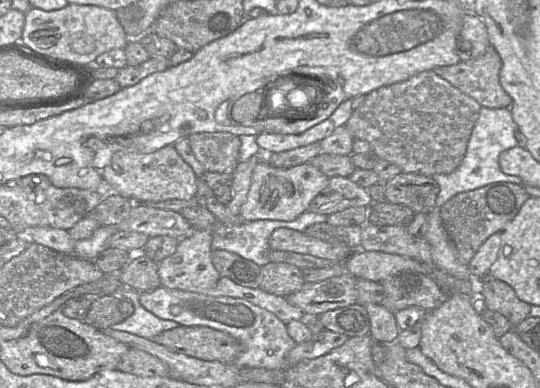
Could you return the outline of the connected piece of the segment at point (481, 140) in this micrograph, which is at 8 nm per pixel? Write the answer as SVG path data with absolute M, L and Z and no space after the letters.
M481 107L478 119L468 140L465 156L460 165L449 174L432 176L439 186L436 206L441 208L445 202L456 194L474 190L488 184L498 182L523 184L520 177L503 173L499 166L500 154L505 150L518 146L514 136L516 129L519 128L513 121L509 108L491 109Z

